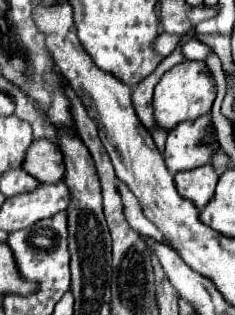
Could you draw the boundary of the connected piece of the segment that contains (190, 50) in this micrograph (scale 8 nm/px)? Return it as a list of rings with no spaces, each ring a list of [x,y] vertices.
[[[189,40],[189,42],[183,46],[182,53],[185,59],[205,62],[207,56],[211,54],[211,48],[205,46],[205,44],[201,44],[199,40]]]

